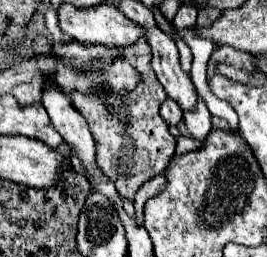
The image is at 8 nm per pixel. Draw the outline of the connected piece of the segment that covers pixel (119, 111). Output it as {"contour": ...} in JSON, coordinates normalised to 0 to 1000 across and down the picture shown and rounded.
{"contour":[[[532,148],[532,163],[509,163],[472,195],[434,195],[367,171],[330,179],[270,163],[270,171],[202,171],[202,202],[277,257],[322,257],[322,241],[352,226],[419,226],[427,210],[457,210],[487,226],[487,241],[502,241],[502,265],[547,288],[547,335],[502,350],[502,366],[487,366],[487,397],[427,397],[427,412],[382,412],[382,397],[337,397],[337,381],[307,381],[307,366],[277,366],[270,381],[277,420],[292,420],[292,436],[322,459],[337,514],[367,553],[367,646],[434,716],[457,770],[502,786],[502,755],[517,747],[517,732],[629,654],[659,576],[659,537],[629,514],[629,482],[607,467],[592,436],[599,405],[622,389],[622,358],[607,350],[592,304],[577,304],[577,272],[562,257],[569,210],[562,171]]]}

